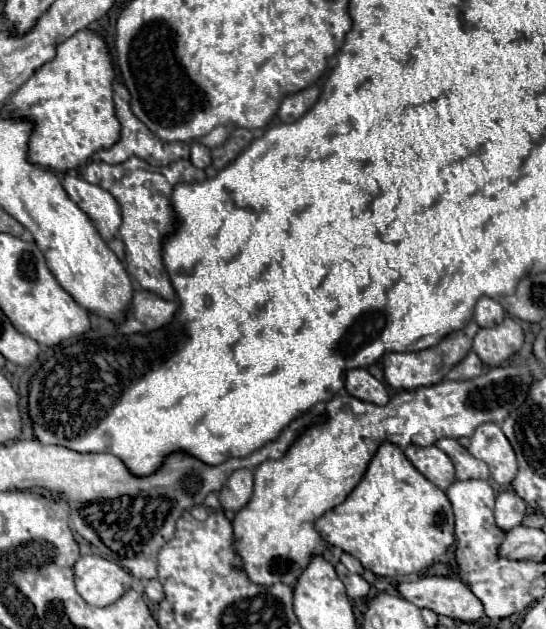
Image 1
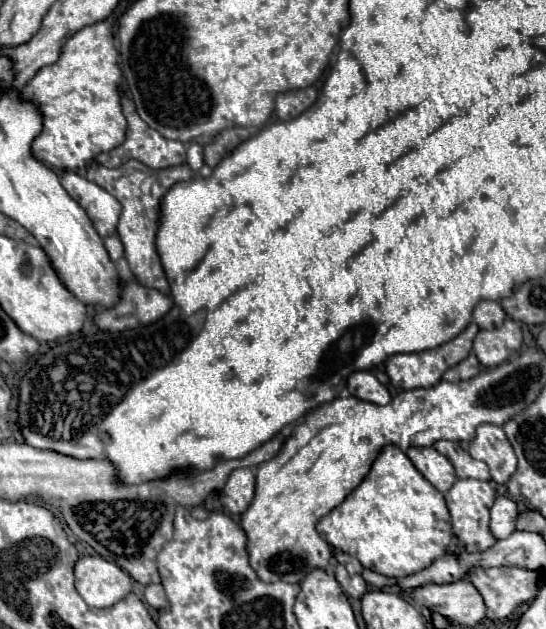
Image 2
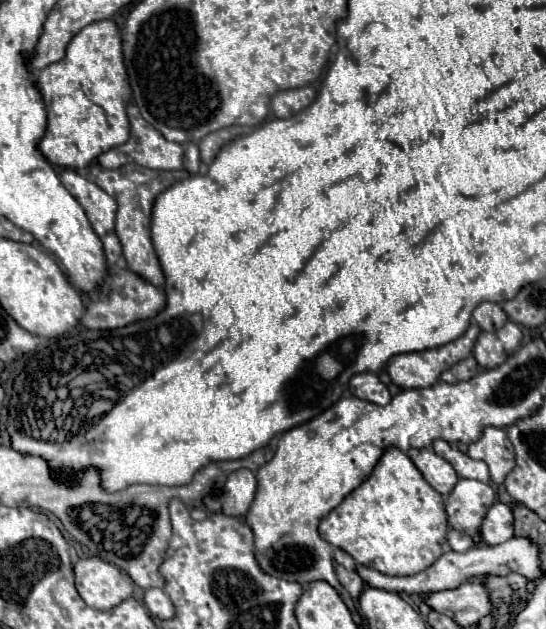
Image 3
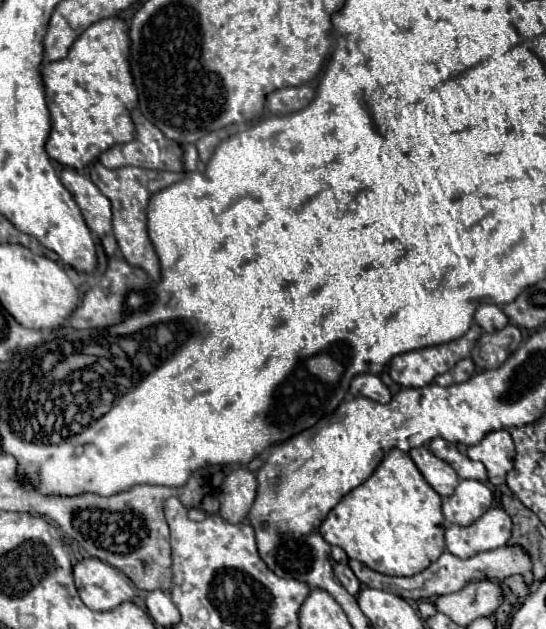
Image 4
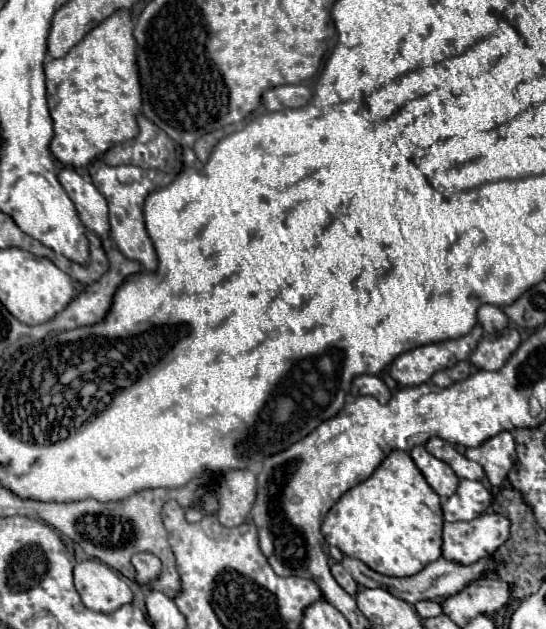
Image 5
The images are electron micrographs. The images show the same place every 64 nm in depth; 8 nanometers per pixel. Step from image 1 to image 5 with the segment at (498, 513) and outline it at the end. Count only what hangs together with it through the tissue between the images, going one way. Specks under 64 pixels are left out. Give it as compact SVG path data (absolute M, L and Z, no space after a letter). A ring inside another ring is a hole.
M486 512L470 522L446 522L444 524L444 544L442 544L442 556L448 560L454 560L458 564L472 564L478 558L494 554L510 536L510 520L502 518L502 514Z

